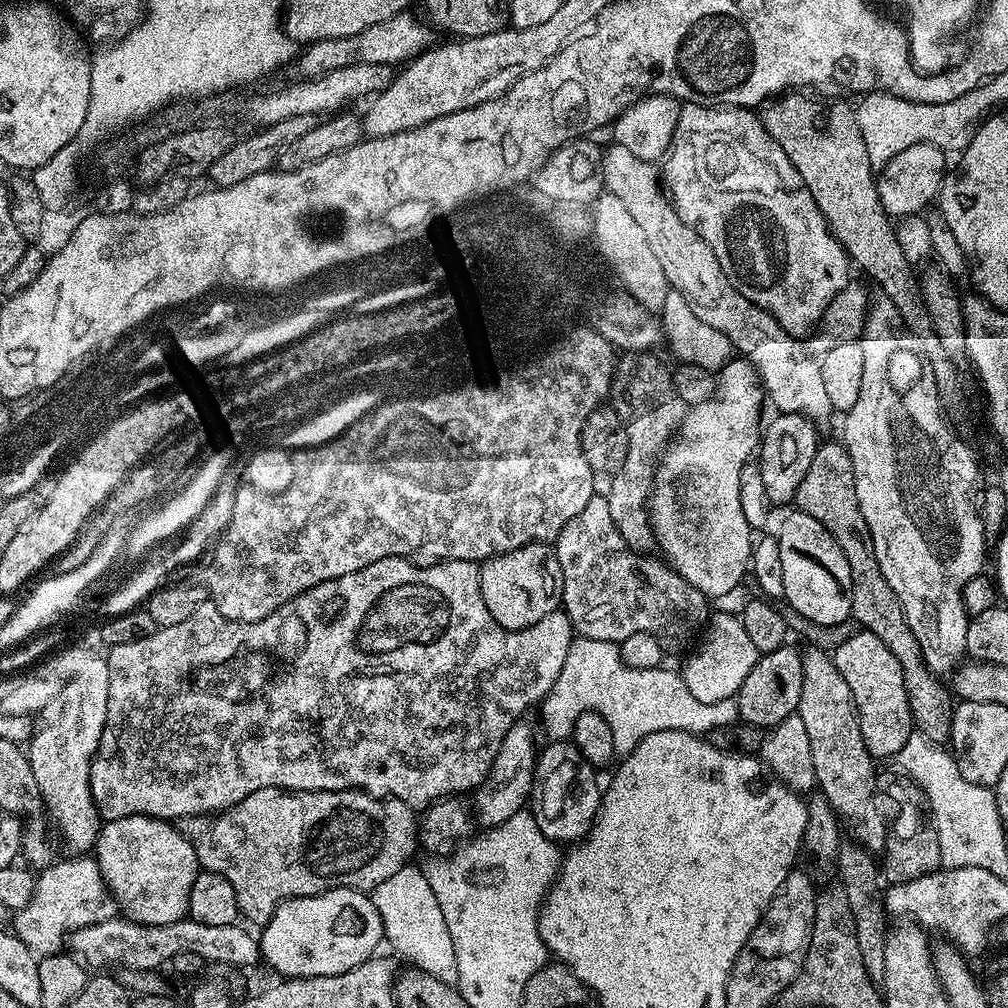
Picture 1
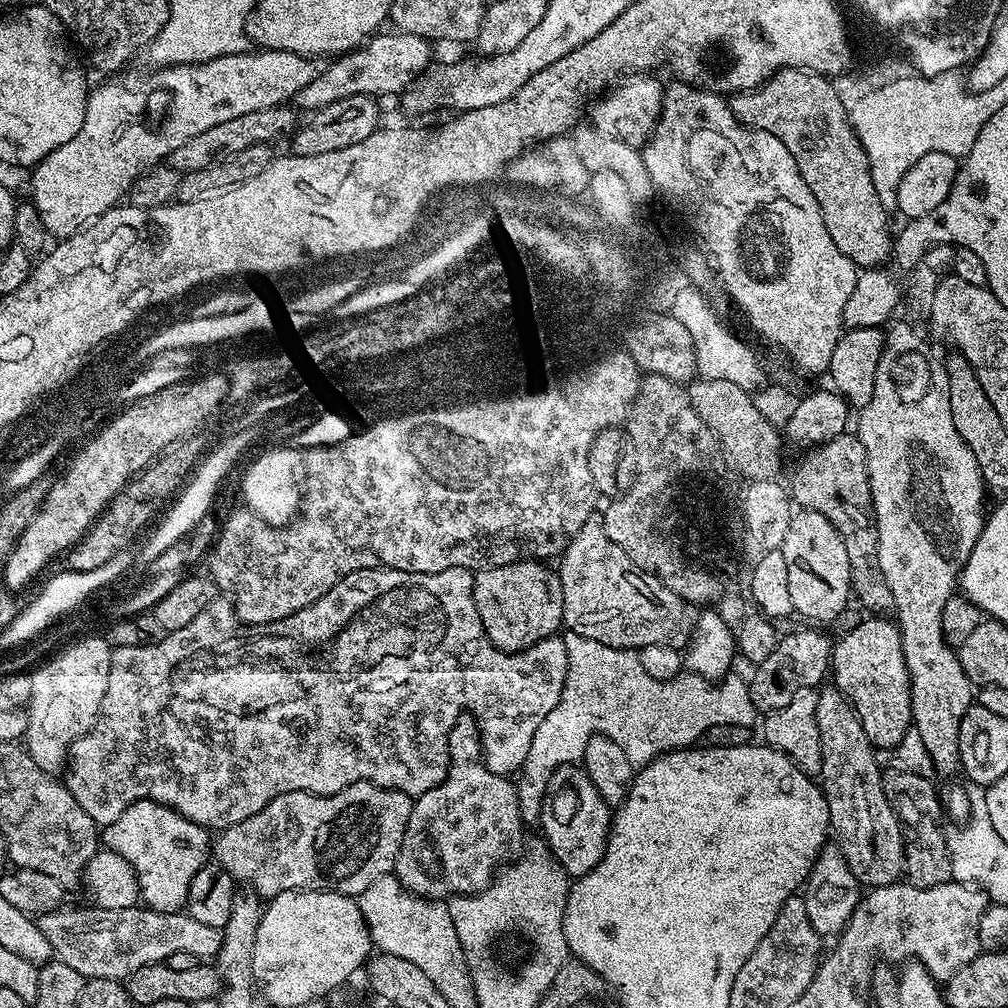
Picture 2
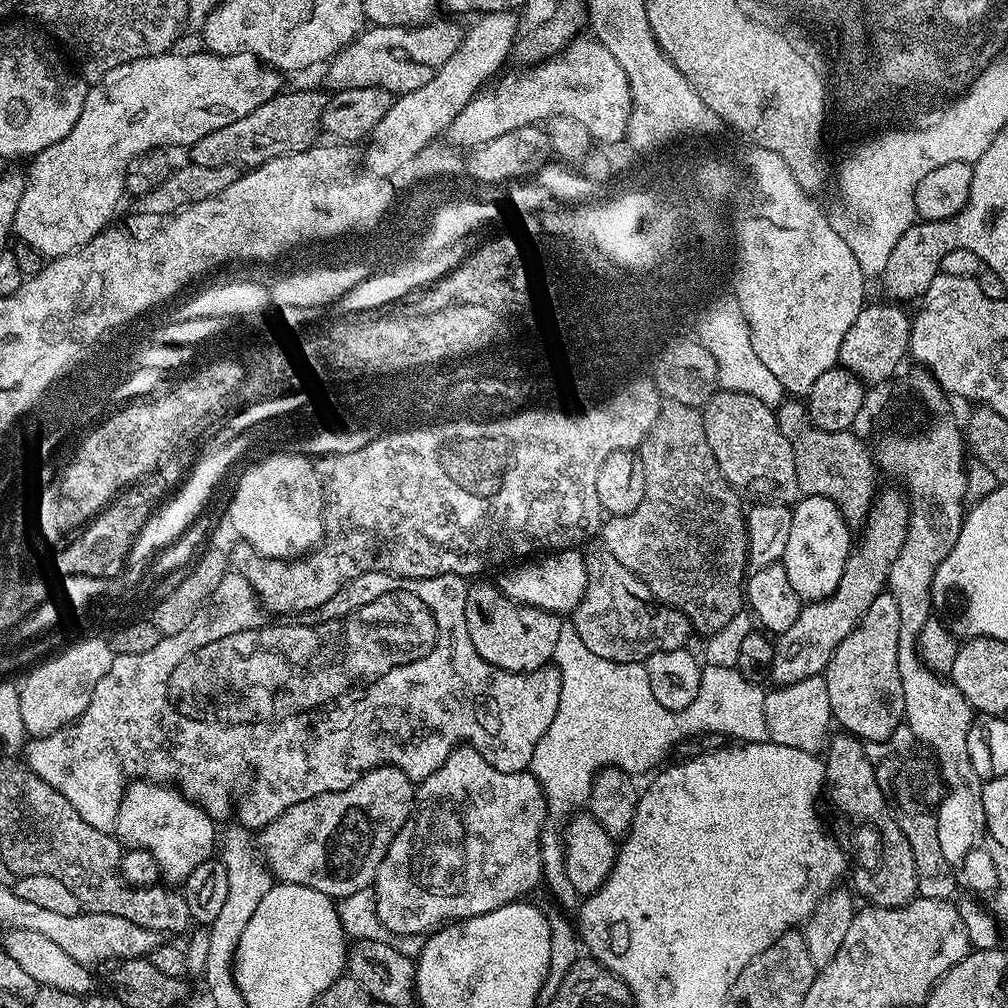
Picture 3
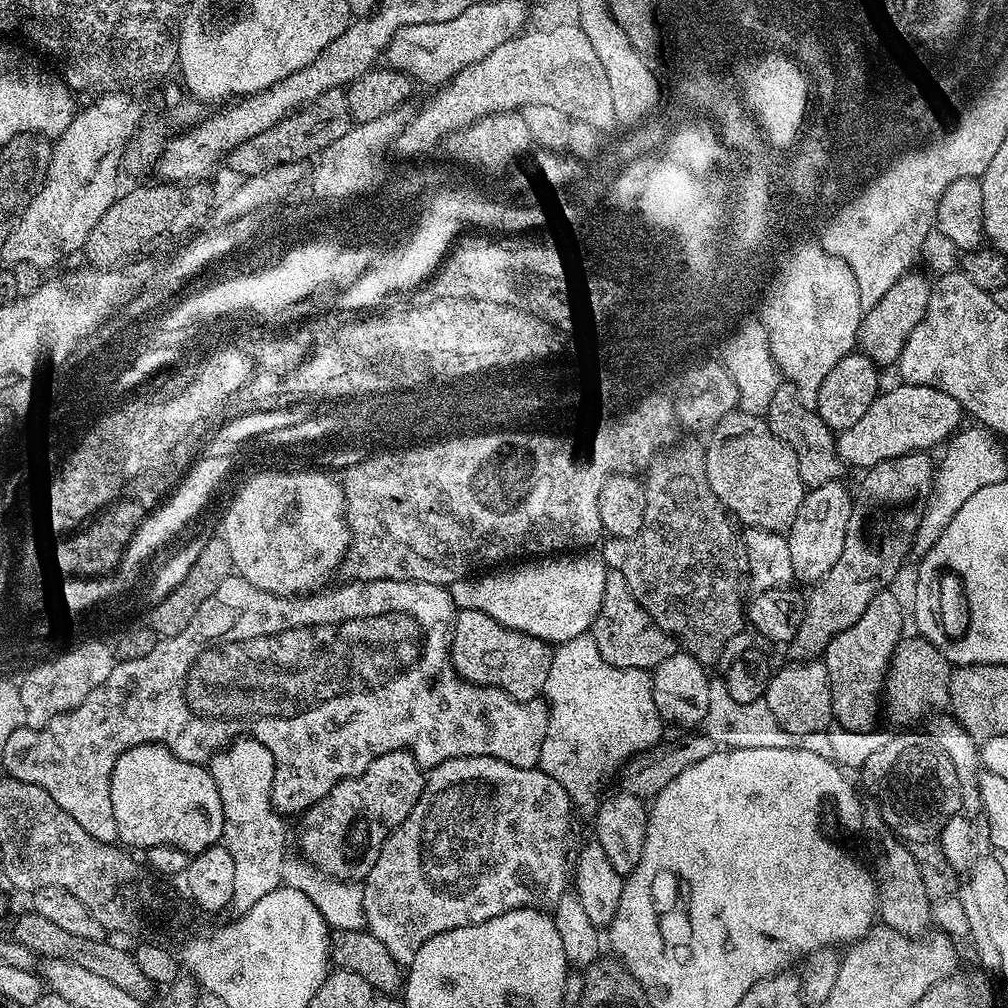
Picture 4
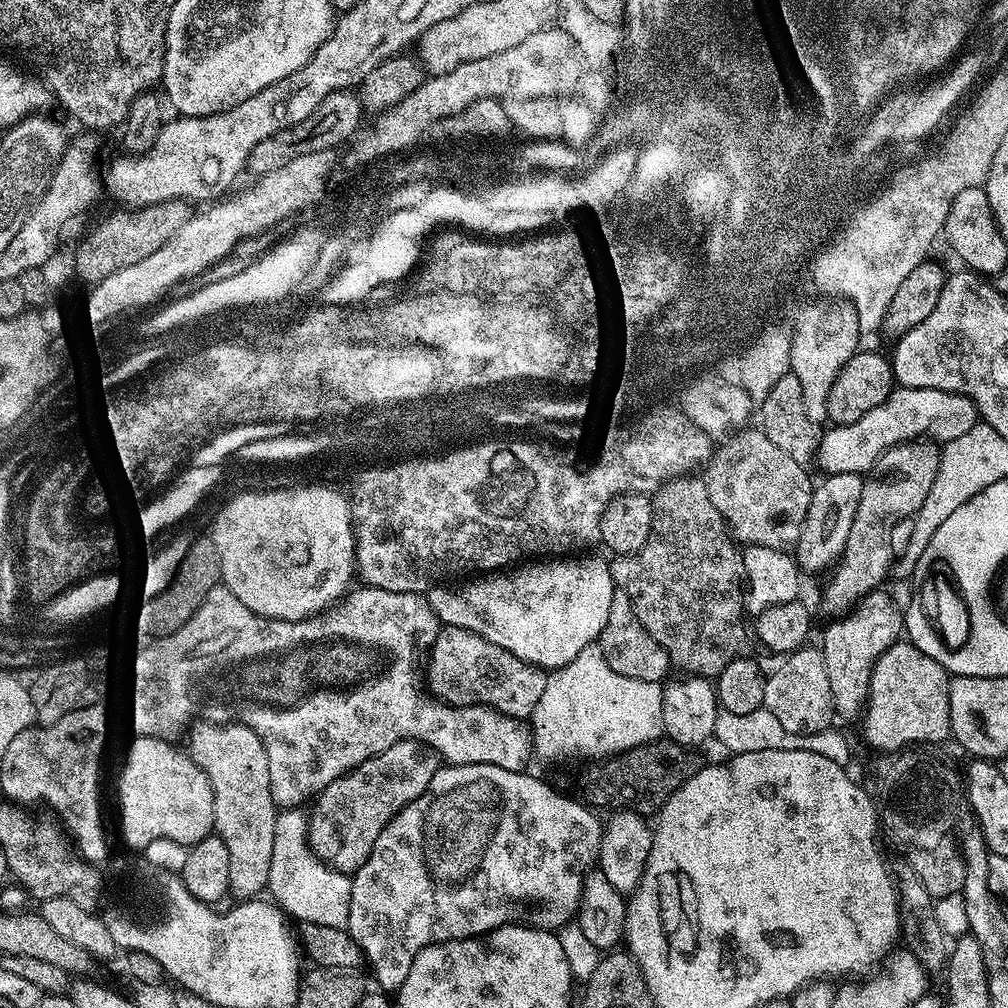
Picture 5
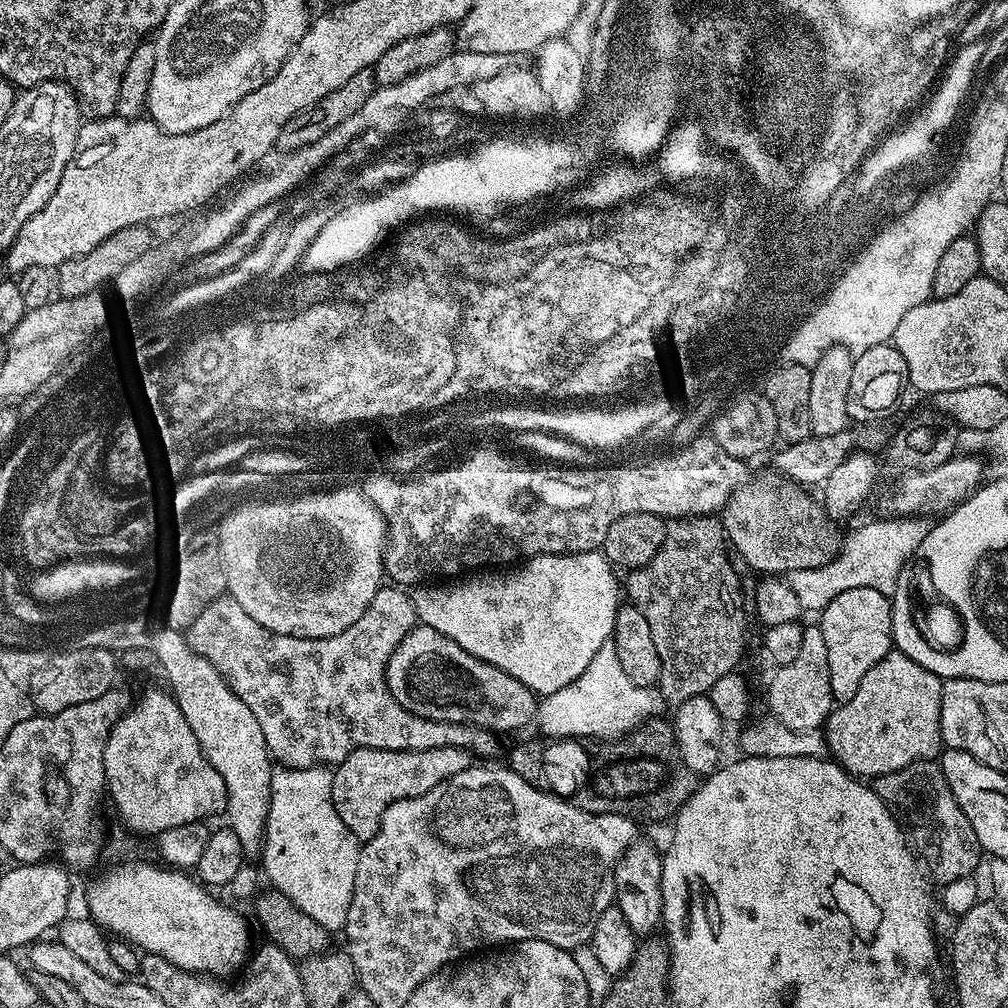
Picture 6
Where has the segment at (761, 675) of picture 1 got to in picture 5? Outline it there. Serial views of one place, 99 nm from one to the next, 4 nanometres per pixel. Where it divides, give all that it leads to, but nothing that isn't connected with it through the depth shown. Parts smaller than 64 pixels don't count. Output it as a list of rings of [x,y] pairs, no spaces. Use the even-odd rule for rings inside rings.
[[[931,438],[908,440],[905,444],[896,444],[882,454],[877,464],[873,464],[870,475],[862,488],[862,502],[858,504],[858,514],[854,514],[854,526],[850,526],[850,538],[842,553],[842,563],[836,572],[836,581],[824,592],[824,604],[832,614],[844,614],[849,611],[867,592],[877,591],[884,579],[889,579],[890,569],[894,563],[892,552],[892,531],[909,518],[915,517],[916,511],[926,502],[934,478],[938,478],[941,445]]]

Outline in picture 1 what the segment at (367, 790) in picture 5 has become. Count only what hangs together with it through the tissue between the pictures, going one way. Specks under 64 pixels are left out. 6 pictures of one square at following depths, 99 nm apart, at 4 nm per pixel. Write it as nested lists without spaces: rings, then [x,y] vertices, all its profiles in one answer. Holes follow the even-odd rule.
[[[263,788],[254,790],[242,802],[238,802],[233,808],[225,808],[222,812],[205,814],[203,816],[186,816],[179,821],[180,833],[194,846],[196,856],[200,860],[201,869],[222,874],[230,886],[234,886],[234,894],[238,898],[240,915],[249,925],[263,926],[276,912],[276,907],[285,900],[293,900],[299,896],[317,896],[320,892],[329,892],[332,888],[355,888],[357,890],[371,890],[377,888],[390,874],[398,874],[409,863],[412,851],[416,848],[416,832],[418,836],[418,820],[414,817],[413,809],[403,804],[401,800],[372,796],[368,792],[349,790],[346,792],[289,792],[287,788]]]

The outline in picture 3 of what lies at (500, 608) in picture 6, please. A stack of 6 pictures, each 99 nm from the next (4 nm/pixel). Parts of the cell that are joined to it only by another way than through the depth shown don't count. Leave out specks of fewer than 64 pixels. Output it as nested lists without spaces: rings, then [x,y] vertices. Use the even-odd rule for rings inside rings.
[[[561,550],[544,554],[539,558],[517,563],[508,570],[509,572],[498,580],[498,587],[505,596],[518,604],[529,604],[532,608],[541,608],[557,614],[568,614],[575,610],[580,605],[588,585],[586,556],[583,551],[580,553],[580,550]]]

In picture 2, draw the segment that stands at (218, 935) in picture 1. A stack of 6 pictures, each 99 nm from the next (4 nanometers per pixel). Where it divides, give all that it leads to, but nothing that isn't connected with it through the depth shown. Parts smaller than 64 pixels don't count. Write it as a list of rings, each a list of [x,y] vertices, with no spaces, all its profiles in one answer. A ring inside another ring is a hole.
[[[140,906],[122,910],[89,908],[70,908],[66,912],[51,910],[43,913],[38,923],[50,942],[55,959],[66,962],[66,966],[90,980],[110,978],[124,982],[134,970],[142,970],[142,966],[167,962],[170,954],[194,954],[197,961],[204,962],[215,957],[220,948],[221,929],[190,918],[184,910],[154,912]]]

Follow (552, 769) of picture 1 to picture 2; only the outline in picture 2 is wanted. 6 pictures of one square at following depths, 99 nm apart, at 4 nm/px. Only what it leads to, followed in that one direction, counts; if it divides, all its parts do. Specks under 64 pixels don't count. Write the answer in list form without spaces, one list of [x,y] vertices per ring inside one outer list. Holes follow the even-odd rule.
[[[579,763],[562,764],[550,774],[540,807],[539,831],[544,832],[543,843],[547,844],[556,860],[564,867],[569,877],[585,876],[598,864],[608,841],[610,805],[598,794],[594,782]]]

